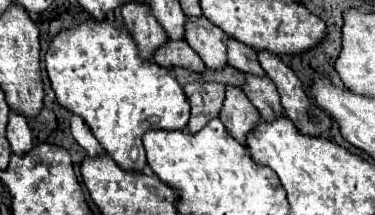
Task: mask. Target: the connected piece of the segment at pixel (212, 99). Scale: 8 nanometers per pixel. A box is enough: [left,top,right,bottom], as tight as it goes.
[184,82,226,134]

